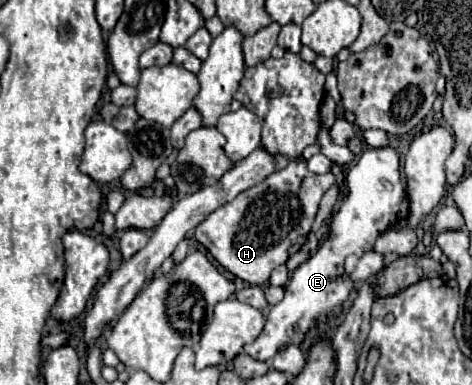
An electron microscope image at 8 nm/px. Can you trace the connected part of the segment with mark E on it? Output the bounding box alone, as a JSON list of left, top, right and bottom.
[245,147,409,361]

